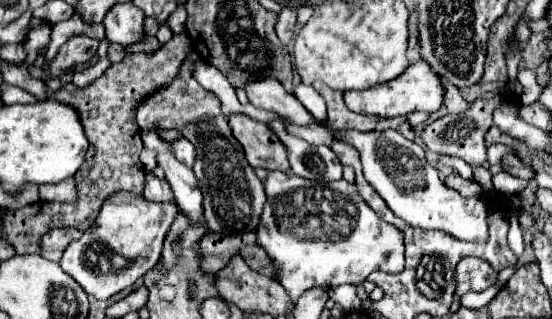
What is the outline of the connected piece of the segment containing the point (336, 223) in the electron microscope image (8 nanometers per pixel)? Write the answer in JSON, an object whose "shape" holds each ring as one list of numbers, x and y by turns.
{"shape":[[270,171,264,181,264,191,268,201,260,215,260,225,256,227,256,243,272,259,272,265,276,267,276,279,290,293,294,302,298,301,304,291,312,287,322,287,320,281,324,281,324,289,334,289,344,283,360,285,372,271,400,273,404,269,402,233,394,225,376,217,376,213,358,195,354,183,348,183,344,179,334,183,316,183,296,177,292,173]]}

